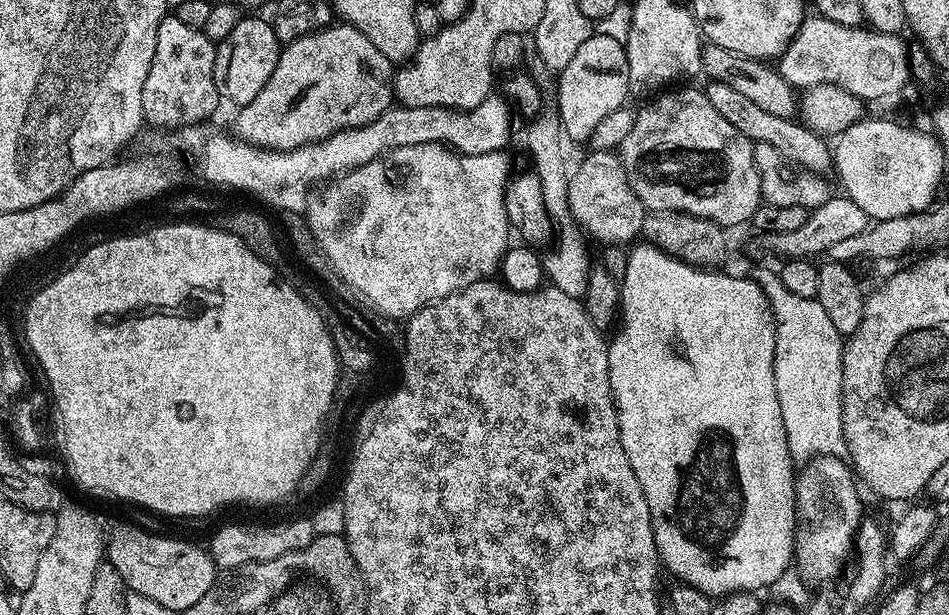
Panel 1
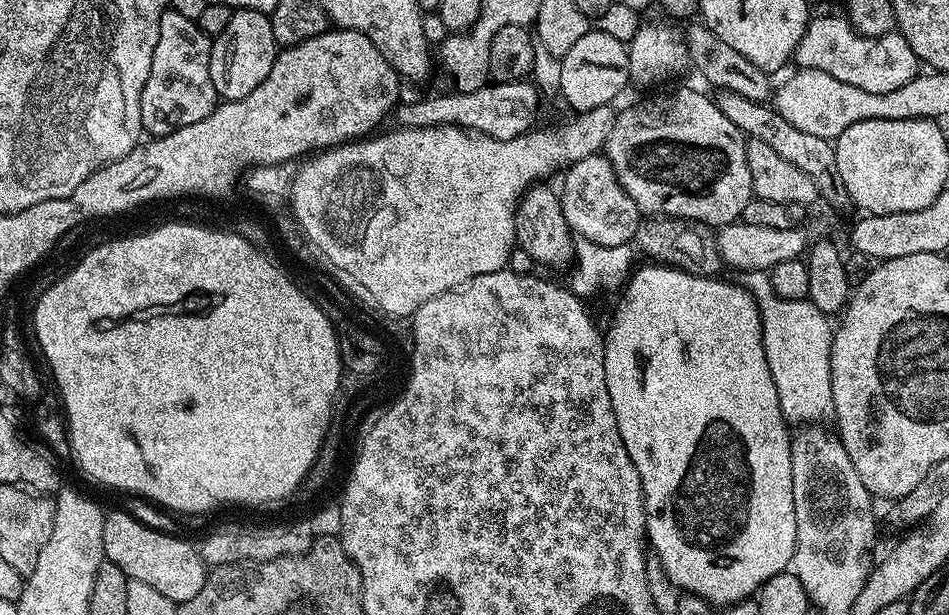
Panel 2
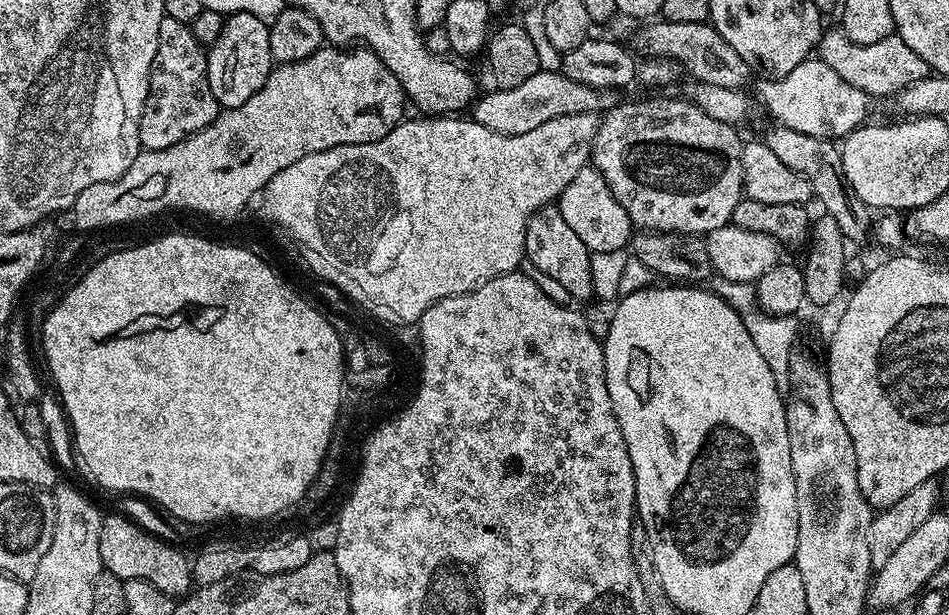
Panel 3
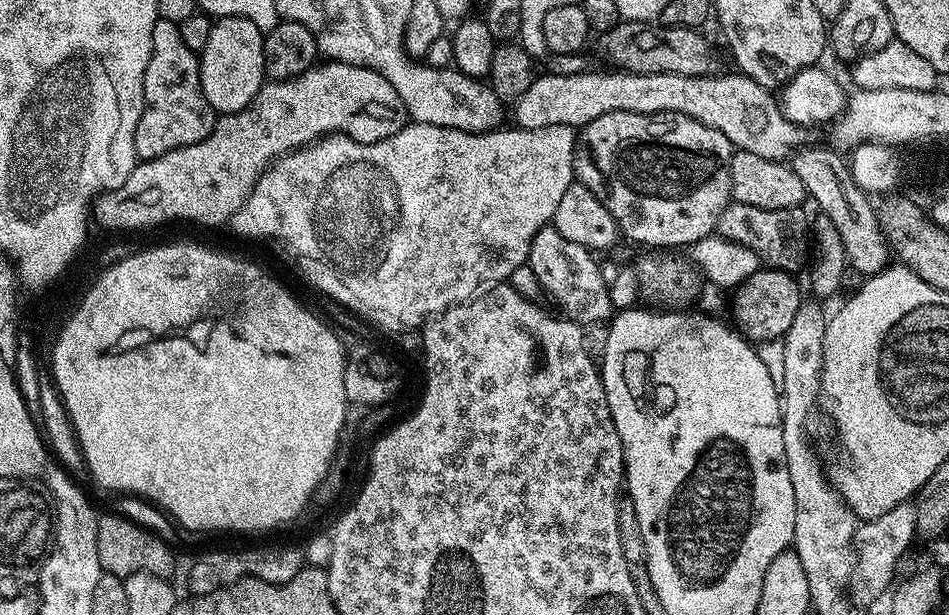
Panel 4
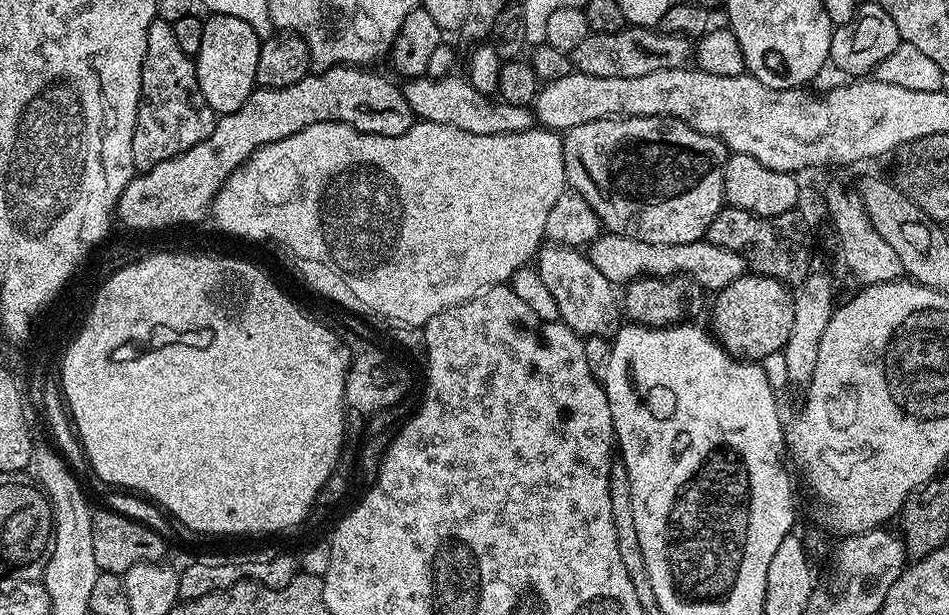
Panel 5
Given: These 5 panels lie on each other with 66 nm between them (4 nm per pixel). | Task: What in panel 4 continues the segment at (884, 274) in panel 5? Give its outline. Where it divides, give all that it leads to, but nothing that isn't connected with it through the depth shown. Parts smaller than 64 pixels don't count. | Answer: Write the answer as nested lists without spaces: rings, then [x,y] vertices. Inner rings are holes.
[[[801,146],[792,153],[790,163],[794,174],[802,178],[802,186],[806,186],[809,197],[813,201],[816,199],[815,207],[834,222],[845,246],[845,258],[851,271],[861,272],[864,278],[876,275],[890,264],[890,249],[887,238],[880,231],[877,205],[871,204],[869,193],[854,182],[849,161],[845,157],[843,160],[840,157],[843,155],[835,147],[808,147]]]

